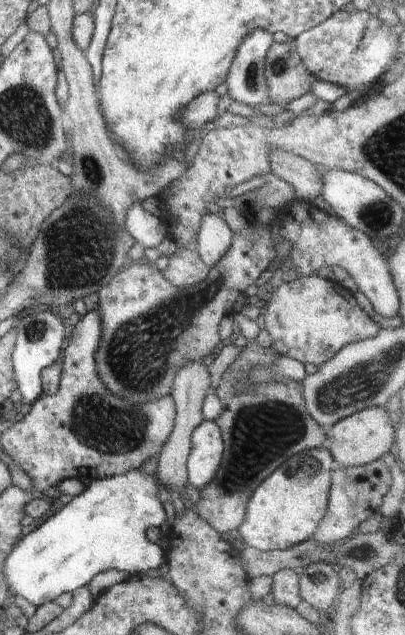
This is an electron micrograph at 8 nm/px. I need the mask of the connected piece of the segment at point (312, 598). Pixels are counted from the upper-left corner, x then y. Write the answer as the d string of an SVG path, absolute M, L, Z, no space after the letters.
M317 561L300 569L298 585L301 598L322 612L336 601L343 584L335 566Z

